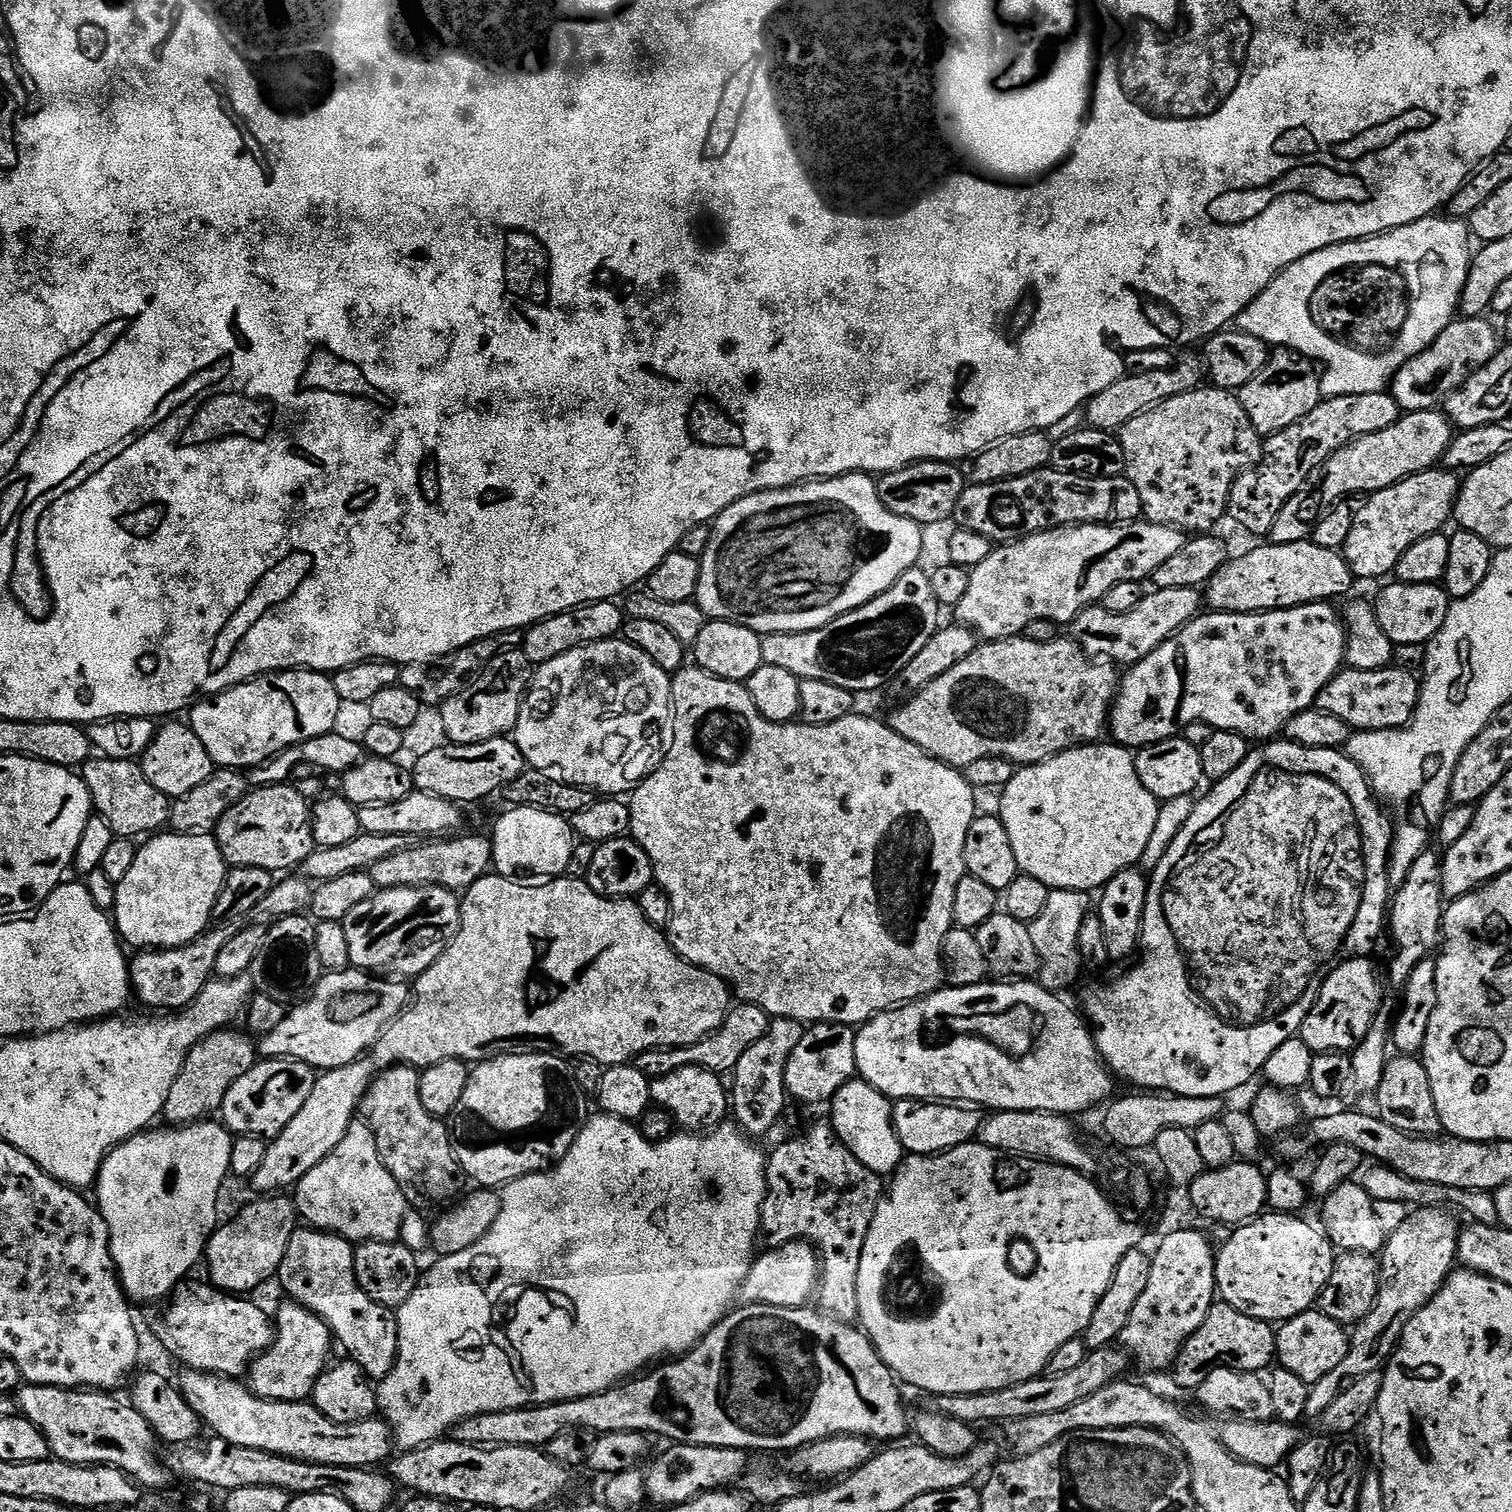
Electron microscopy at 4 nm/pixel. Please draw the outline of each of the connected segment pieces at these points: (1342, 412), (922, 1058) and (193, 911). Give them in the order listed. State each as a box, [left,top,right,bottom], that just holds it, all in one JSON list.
[[1227,390,1401,537],[856,978,1113,1114],[114,831,229,950]]

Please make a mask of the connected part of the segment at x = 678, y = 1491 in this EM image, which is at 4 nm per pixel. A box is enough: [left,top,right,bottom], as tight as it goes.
[644,1443,749,1506]

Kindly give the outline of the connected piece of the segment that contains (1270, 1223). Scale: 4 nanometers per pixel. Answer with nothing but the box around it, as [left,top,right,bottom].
[1216,1210,1338,1322]

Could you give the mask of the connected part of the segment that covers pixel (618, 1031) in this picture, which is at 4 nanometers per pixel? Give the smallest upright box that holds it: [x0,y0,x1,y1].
[250,874,733,1194]

